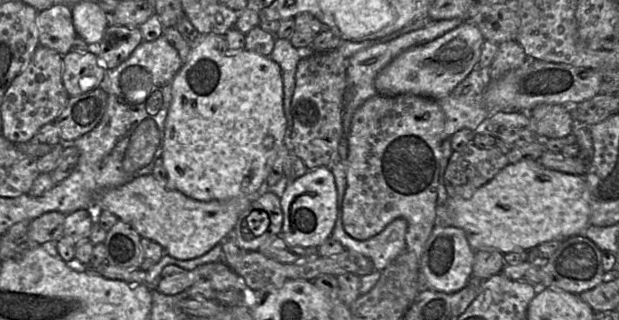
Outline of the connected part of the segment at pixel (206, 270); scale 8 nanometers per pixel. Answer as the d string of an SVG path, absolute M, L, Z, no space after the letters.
M216 262L198 266L191 271L186 271L175 265L168 265L162 270L156 289L165 295L182 293L196 282L206 280L214 268L216 268Z

